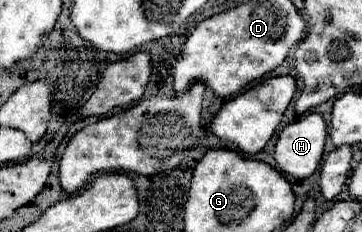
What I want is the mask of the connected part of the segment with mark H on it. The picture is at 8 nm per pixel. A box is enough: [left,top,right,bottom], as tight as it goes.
[275,112,327,180]

